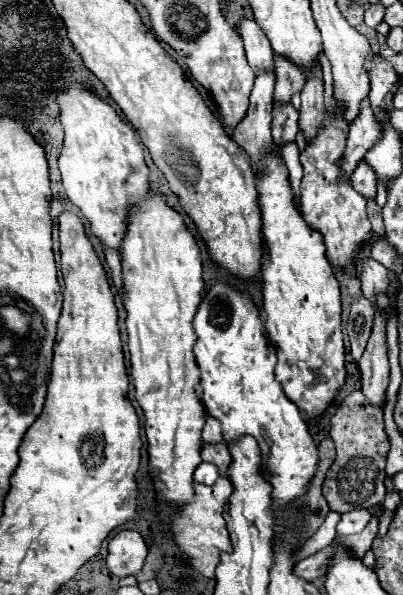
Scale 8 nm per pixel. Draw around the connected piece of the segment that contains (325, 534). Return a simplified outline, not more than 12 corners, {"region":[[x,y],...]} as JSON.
{"region":[[329,511],[317,532],[294,555],[299,562],[330,545],[341,514]]}

